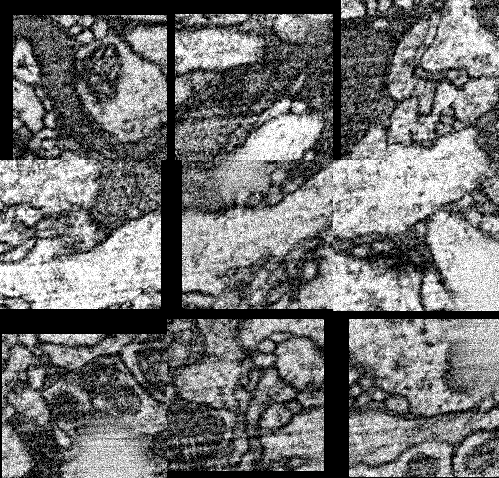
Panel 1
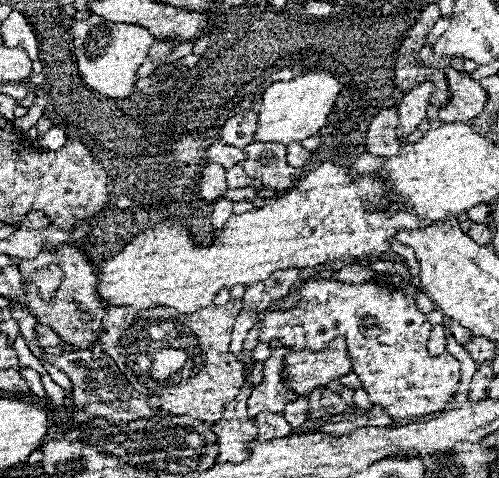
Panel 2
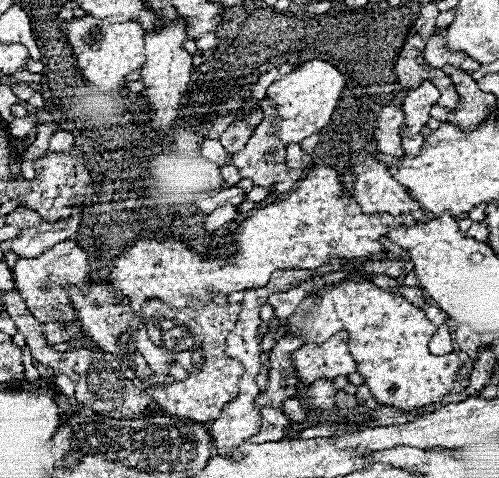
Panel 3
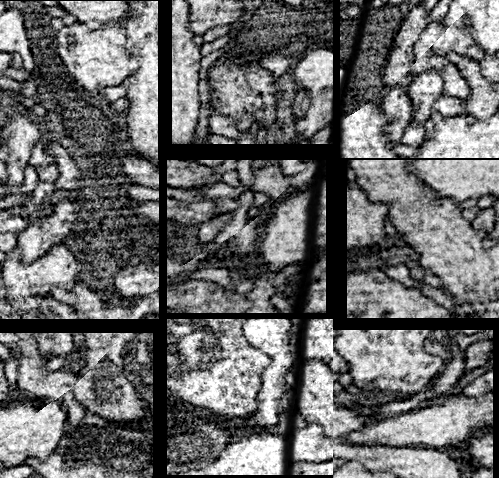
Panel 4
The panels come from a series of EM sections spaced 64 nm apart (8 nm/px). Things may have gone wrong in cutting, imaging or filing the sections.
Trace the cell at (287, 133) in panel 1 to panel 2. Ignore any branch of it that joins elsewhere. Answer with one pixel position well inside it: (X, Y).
(292, 111)

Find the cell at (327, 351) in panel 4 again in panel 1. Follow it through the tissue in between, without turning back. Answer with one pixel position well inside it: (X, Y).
(299, 362)

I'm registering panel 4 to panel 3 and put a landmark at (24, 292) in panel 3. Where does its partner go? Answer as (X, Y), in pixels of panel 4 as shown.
(17, 301)

